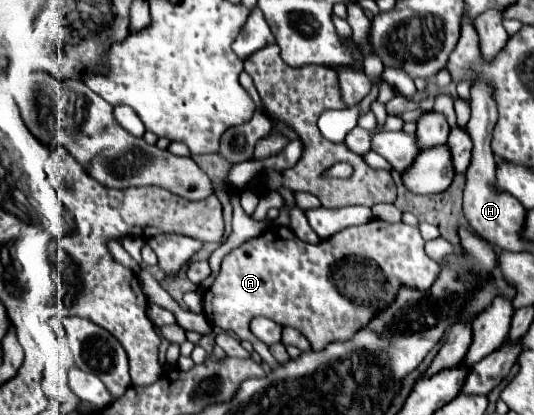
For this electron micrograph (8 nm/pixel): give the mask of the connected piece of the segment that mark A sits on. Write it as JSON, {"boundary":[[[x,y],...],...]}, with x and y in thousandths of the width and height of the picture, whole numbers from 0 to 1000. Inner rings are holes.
{"boundary":[[[695,528],[684,537],[684,547],[642,552],[597,590],[564,581],[541,547],[504,542],[485,571],[459,581],[418,624],[406,672],[380,706],[380,749],[391,778],[414,788],[418,798],[440,802],[451,822],[468,822],[491,870],[511,889],[522,882],[522,872],[504,836],[470,800],[466,783],[474,764],[493,759],[530,788],[552,788],[579,817],[586,846],[601,846],[624,822],[657,817],[669,793],[695,778],[706,749],[717,749],[728,730],[736,730],[736,720],[743,720],[743,701],[751,701],[751,692],[803,701],[803,692],[818,677],[826,643],[800,619],[792,595],[796,581],[785,561],[785,547],[721,537],[713,528]]]}

